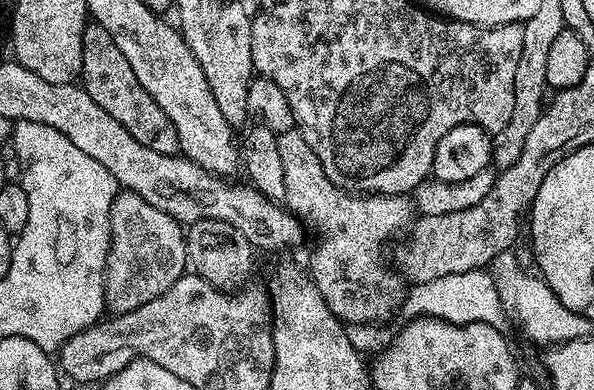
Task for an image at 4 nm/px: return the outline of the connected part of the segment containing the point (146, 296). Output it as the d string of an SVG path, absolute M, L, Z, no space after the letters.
M128 190L118 191L109 215L109 257L105 267L106 309L113 314L135 310L151 302L151 298L159 298L159 294L166 292L180 276L186 275L186 239L186 229L175 218L171 218L171 214L157 210L155 206L151 206L151 202L139 198L139 194Z

